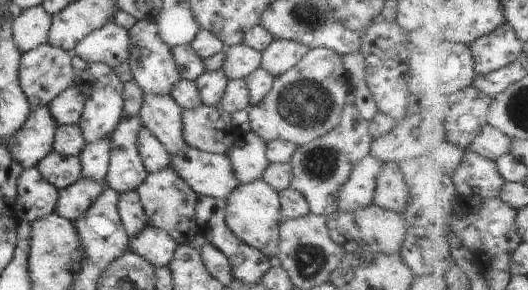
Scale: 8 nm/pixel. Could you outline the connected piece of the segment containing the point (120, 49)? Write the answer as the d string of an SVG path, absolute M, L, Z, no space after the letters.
M110 16L108 24L80 40L72 54L78 55L82 61L106 64L114 68L127 62L129 50L128 31L120 28L114 22L114 16Z

